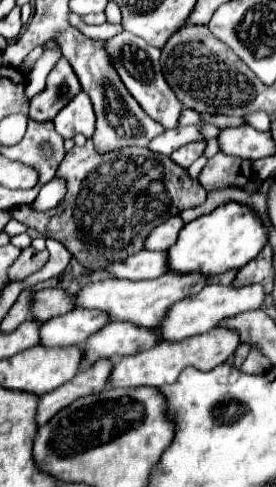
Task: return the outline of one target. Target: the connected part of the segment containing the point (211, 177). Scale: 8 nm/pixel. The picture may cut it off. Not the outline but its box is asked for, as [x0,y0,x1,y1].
[200,153,250,191]

